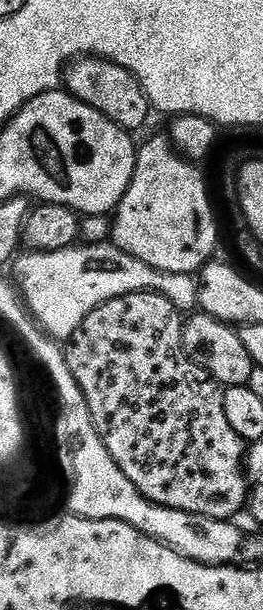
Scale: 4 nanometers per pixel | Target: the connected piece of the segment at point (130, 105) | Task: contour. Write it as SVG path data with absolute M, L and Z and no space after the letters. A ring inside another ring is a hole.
M86 56L75 61L65 71L64 86L81 102L96 108L96 112L115 122L121 130L135 132L134 130L140 129L150 118L152 100L143 92L142 85L136 81L134 74L120 68L120 64L106 61L105 58Z

